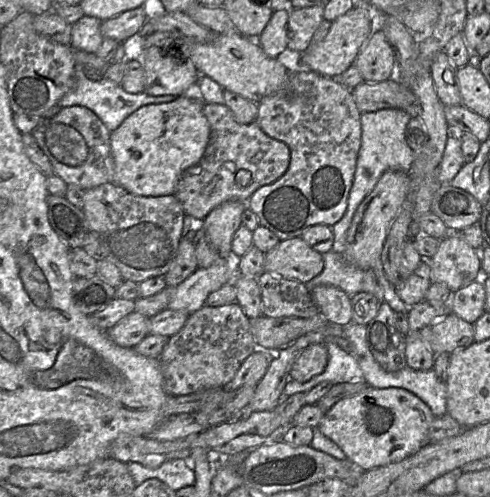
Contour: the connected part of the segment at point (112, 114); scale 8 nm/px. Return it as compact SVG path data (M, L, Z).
M82 64L75 65L75 84L74 87L67 92L59 101L59 107L68 106L84 106L92 110L105 124L109 131L113 131L133 112L141 106L147 104L160 104L171 102L180 95L162 95L152 96L145 92L142 93L128 93L120 84L103 78L99 81L93 81L86 77L84 73L85 66Z

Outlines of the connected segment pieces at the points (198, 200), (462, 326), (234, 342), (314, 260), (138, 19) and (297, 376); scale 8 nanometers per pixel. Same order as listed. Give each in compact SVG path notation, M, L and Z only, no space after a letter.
M205 102L203 113L210 126L207 146L198 163L183 171L173 194L185 214L197 221L226 201L247 203L257 189L283 176L290 163L289 147L264 133L256 121L238 123L224 104Z
M452 313L420 330L420 337L435 355L470 346L474 334L474 324Z
M236 301L220 307L205 304L189 315L177 334L169 337L159 356L164 390L168 395L187 395L213 387L224 387L257 348L250 318Z
M301 237L280 241L265 253L265 272L303 284L318 276L323 268L323 254L312 249Z
M140 6L102 21L100 32L103 38L112 38L122 43L136 34L146 20L145 10Z
M311 344L307 346L296 358L289 377L298 382L309 381L322 373L328 363L328 352L324 344Z

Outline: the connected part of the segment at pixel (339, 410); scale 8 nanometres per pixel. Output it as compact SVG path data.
M368 387L333 405L325 412L318 428L364 471L399 462L429 444L429 427L434 419L430 407L408 390Z

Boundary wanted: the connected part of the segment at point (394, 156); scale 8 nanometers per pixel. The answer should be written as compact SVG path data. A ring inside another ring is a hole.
M387 108L361 114L361 146L358 153L356 171L348 198L348 207L344 216L333 226L334 242L332 251L343 254L346 235L353 216L364 198L370 194L383 173L400 171L409 173L416 157L416 152L406 142L406 127L412 115L402 109Z

